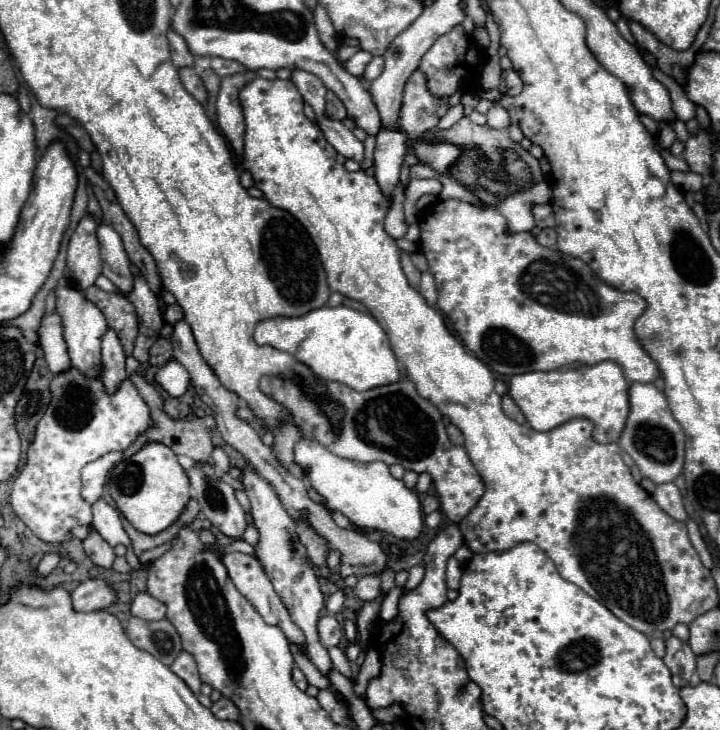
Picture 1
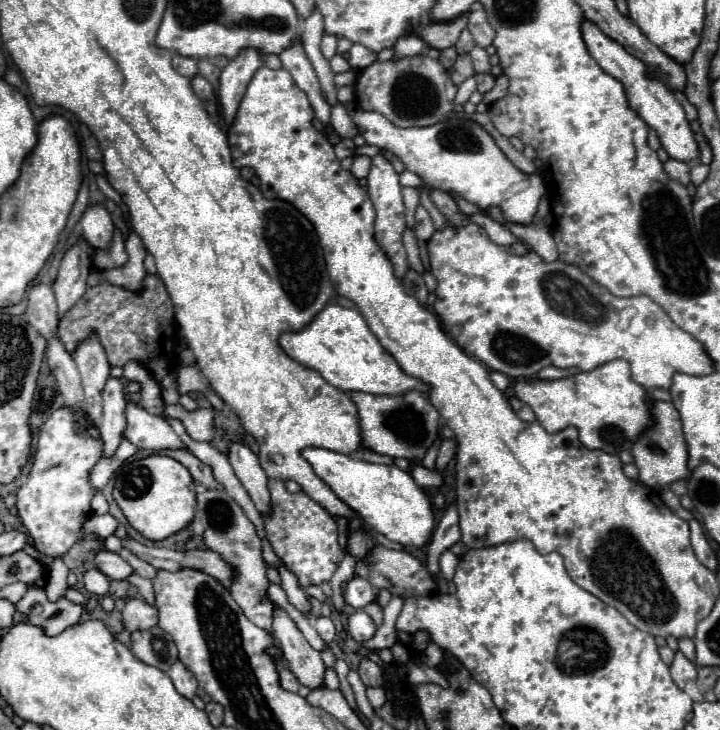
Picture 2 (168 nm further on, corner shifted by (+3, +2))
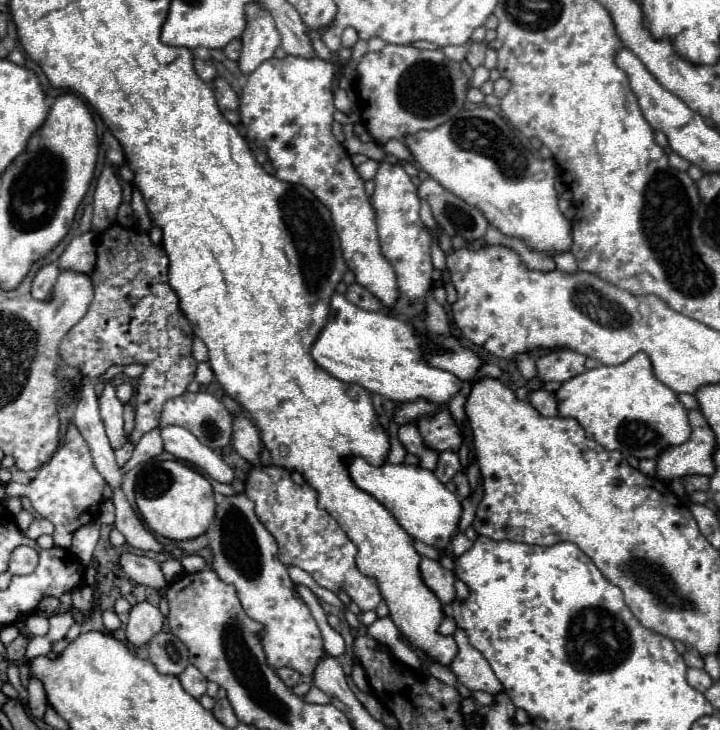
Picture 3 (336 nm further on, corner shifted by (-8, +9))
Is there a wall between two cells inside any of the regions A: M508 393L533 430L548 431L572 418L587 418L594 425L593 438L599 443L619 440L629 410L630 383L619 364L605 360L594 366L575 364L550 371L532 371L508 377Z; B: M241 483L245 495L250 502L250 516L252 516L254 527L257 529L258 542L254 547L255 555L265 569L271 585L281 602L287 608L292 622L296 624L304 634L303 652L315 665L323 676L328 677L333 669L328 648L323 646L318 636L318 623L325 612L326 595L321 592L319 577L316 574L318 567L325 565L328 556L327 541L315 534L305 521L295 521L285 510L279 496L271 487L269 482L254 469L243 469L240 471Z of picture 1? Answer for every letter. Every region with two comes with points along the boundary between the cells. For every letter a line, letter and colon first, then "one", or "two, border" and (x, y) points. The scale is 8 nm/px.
A: one
B: two, border (298, 521), (296, 524), (298, 539), (306, 548), (308, 560), (316, 568)

